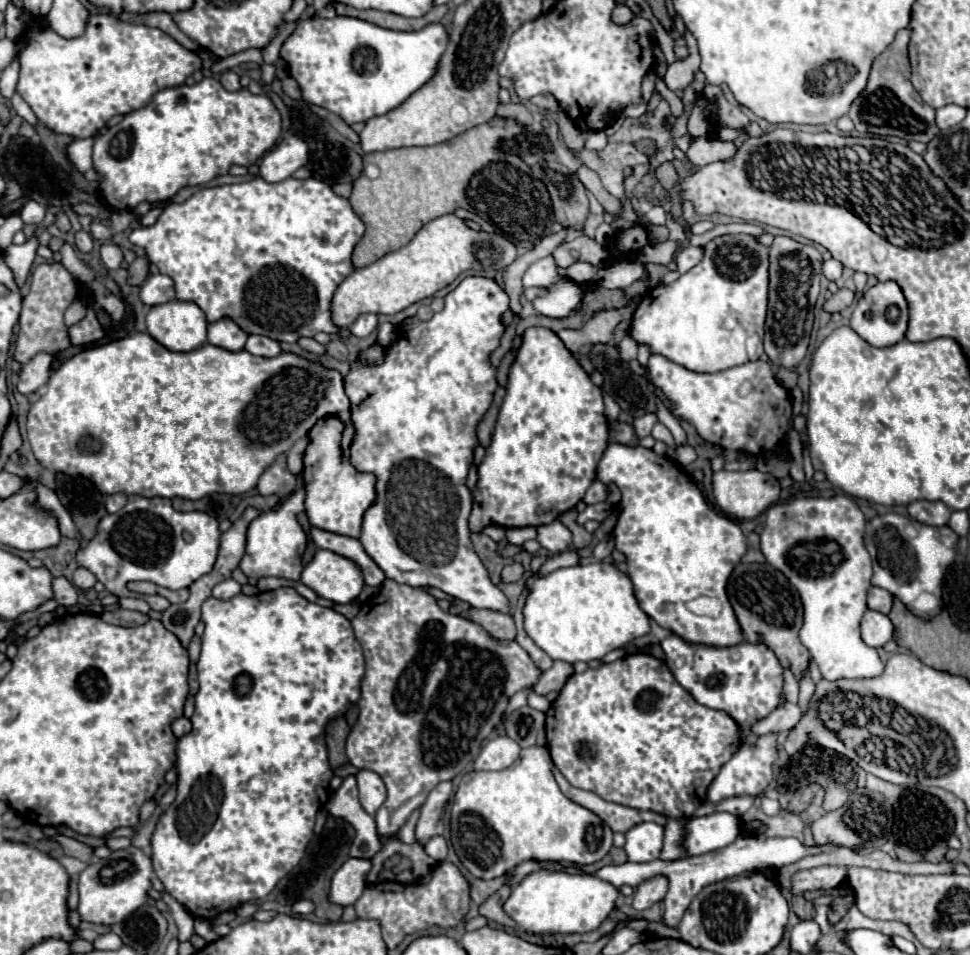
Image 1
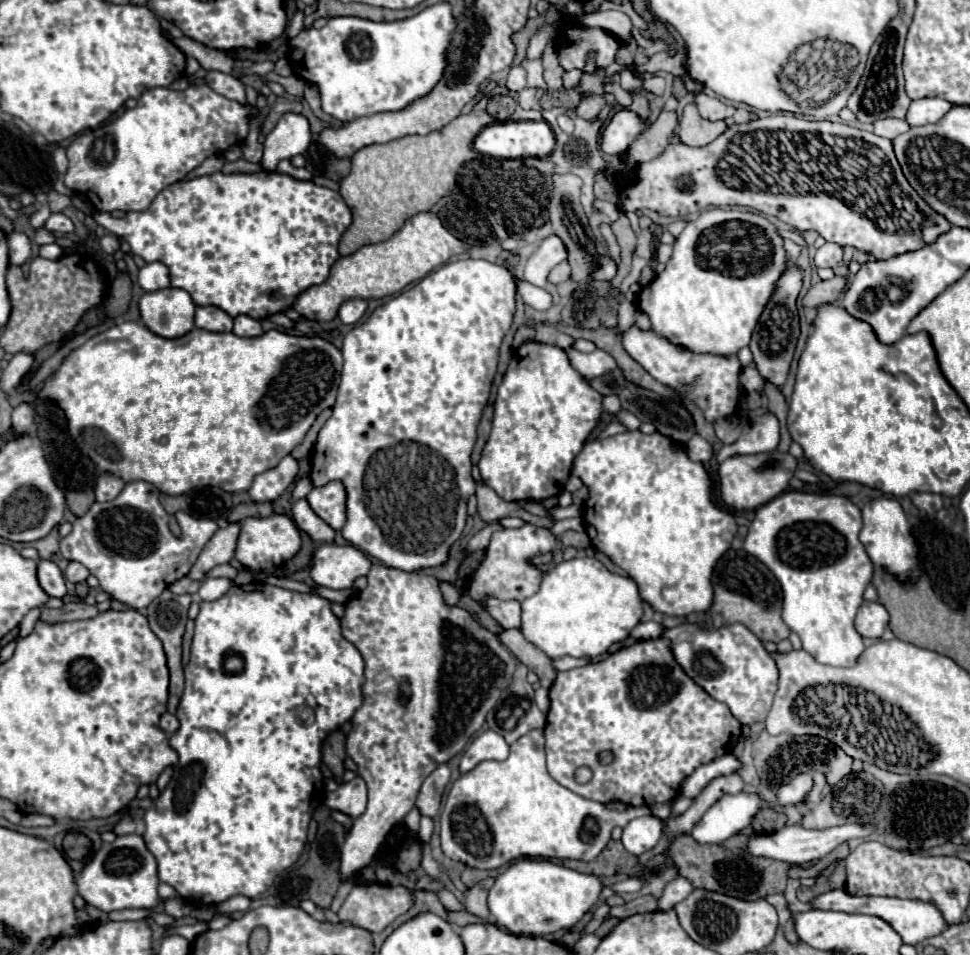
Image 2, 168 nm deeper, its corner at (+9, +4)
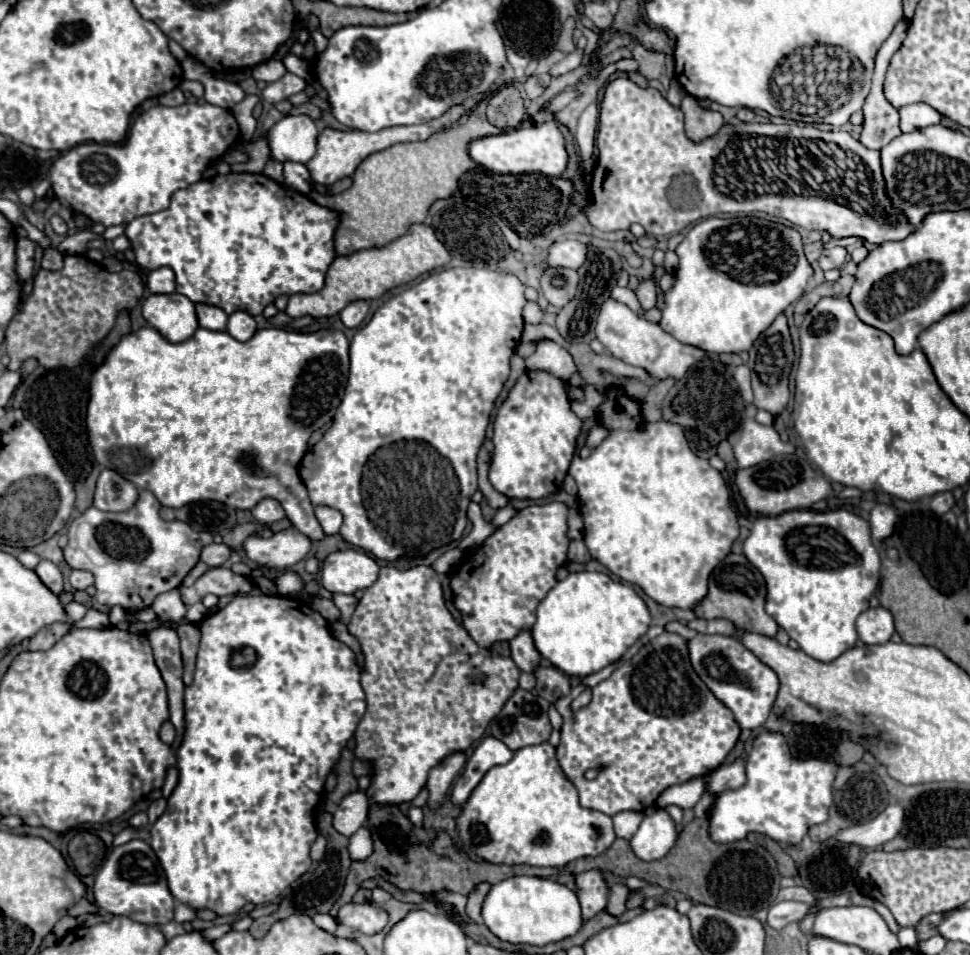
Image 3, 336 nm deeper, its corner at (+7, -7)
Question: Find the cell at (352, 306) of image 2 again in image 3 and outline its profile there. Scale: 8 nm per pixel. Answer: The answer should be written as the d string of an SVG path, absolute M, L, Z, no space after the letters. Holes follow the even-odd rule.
M355 300L355 302L351 302L351 304L347 304L343 310L341 310L341 320L343 320L343 324L347 326L347 328L355 328L355 326L359 326L361 322L363 322L363 318L367 316L367 312L369 312L369 304L367 304L367 300Z

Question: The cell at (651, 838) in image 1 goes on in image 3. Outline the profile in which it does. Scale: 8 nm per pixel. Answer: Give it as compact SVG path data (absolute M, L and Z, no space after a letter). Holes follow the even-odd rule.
M657 808L651 814L645 814L639 830L631 838L631 848L641 860L659 860L663 858L677 840L677 826L673 818L663 810Z

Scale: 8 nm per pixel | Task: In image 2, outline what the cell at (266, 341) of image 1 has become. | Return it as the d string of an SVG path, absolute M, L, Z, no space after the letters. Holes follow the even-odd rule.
M239 315L239 317L235 317L233 333L239 337L257 337L257 335L263 335L263 329L261 329L259 321L255 321L247 315Z

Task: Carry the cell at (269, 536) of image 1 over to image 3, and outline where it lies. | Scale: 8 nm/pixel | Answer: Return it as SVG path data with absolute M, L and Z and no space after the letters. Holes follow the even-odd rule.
M289 528L273 534L271 538L251 536L243 548L259 566L269 570L287 570L307 556L311 540L299 530Z

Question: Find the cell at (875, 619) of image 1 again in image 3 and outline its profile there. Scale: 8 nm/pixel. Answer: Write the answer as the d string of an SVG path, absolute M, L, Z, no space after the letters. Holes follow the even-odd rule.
M869 608L857 618L857 634L863 644L883 644L895 632L893 616L885 608Z

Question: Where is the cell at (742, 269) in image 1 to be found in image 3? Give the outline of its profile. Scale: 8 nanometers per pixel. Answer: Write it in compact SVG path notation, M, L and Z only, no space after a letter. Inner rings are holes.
M705 218L697 222L677 246L679 268L675 286L665 294L665 310L659 326L683 344L697 346L705 352L743 352L749 350L755 338L795 300L799 300L813 276L813 268L805 258L801 234L785 224L757 218Z

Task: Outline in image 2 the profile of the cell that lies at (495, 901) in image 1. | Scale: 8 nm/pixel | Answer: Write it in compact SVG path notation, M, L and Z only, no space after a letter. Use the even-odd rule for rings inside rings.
M485 879L481 883L477 883L475 887L471 887L467 891L467 901L465 901L465 909L481 919L489 917L489 907L487 907L487 893L489 893L489 887L493 885L493 879Z

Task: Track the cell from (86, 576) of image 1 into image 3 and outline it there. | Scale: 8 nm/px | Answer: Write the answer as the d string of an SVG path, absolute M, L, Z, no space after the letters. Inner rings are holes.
M73 570L69 576L69 582L75 590L85 590L87 586L93 584L93 574L87 570Z

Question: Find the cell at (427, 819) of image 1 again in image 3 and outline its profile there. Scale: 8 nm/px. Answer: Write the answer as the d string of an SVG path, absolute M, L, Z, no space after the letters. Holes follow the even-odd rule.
M455 752L451 756L447 756L443 762L439 762L431 772L429 772L429 780L427 780L427 788L429 788L429 804L437 806L443 802L443 798L447 796L447 790L453 782L453 778L457 776L457 772L463 768L467 756L465 752Z

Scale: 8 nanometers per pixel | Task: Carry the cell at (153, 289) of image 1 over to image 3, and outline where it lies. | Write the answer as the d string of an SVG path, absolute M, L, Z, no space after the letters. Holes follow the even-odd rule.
M157 268L147 276L147 288L153 294L171 294L175 292L175 272L171 268Z

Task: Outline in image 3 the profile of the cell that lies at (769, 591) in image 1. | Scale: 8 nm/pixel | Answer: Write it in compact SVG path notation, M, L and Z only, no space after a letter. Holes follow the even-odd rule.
M727 554L711 572L707 596L693 608L697 618L727 618L749 632L765 636L777 634L777 622L765 612L765 582L759 570L743 554Z

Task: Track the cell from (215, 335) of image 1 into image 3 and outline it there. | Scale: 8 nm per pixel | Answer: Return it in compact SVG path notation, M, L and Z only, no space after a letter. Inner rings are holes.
M199 304L197 318L199 318L199 326L207 328L207 330L225 330L225 326L227 326L227 314L223 310L219 310L217 306Z

